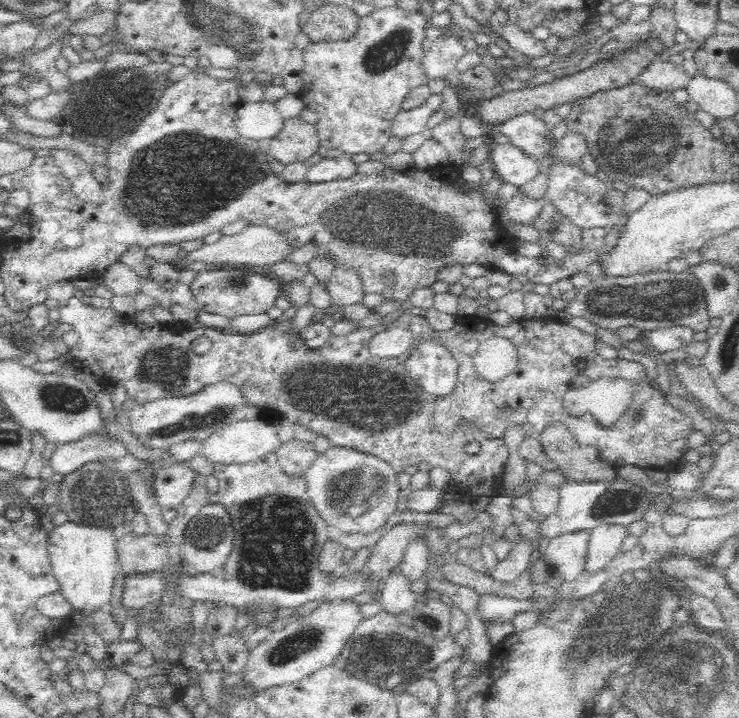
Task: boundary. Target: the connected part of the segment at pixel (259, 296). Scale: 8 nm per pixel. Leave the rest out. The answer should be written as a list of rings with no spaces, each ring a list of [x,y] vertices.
[[[224,268],[224,270],[204,270],[197,272],[196,278],[190,282],[190,290],[197,304],[197,310],[221,314],[222,316],[236,316],[239,314],[264,313],[281,294],[278,278],[268,278],[260,272],[248,268]]]

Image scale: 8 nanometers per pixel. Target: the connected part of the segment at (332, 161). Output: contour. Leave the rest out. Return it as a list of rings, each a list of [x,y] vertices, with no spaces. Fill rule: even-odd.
[[[343,153],[337,158],[324,157],[320,162],[312,164],[305,170],[304,181],[316,184],[343,179],[352,173],[356,173],[356,164],[348,153]]]

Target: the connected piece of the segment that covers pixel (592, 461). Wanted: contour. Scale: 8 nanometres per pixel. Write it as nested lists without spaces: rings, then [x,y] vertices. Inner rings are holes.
[[[558,419],[548,421],[540,433],[541,452],[546,456],[547,461],[558,465],[559,470],[567,475],[570,481],[589,482],[612,482],[617,477],[617,468],[597,460],[595,447],[588,442],[580,443],[576,437],[566,428],[564,423]]]

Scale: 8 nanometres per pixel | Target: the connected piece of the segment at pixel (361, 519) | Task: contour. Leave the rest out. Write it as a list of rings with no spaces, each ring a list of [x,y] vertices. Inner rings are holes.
[[[332,446],[323,453],[317,453],[315,462],[303,475],[307,485],[307,492],[311,502],[318,509],[320,515],[324,514],[326,524],[338,528],[343,533],[374,532],[395,510],[398,492],[397,473],[386,462],[376,458],[376,455],[364,454],[352,449]]]

